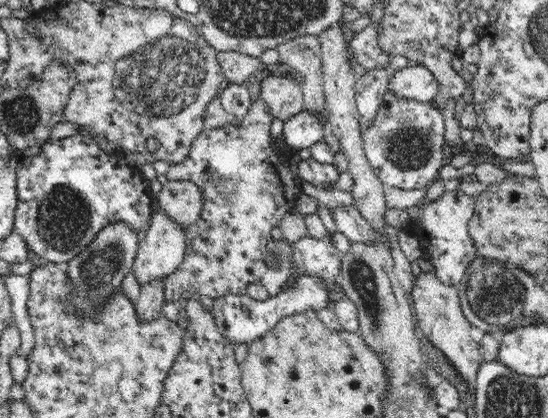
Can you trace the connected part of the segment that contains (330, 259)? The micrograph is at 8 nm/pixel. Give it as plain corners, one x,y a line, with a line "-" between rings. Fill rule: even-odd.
328,233
327,237
324,239
315,239
308,235
290,245
292,247
292,267
296,268
296,272
288,278
286,284
289,284
293,278
306,274
307,276
316,276
320,278
328,288
333,288
333,286
335,286
339,277
342,254
335,248
330,233

